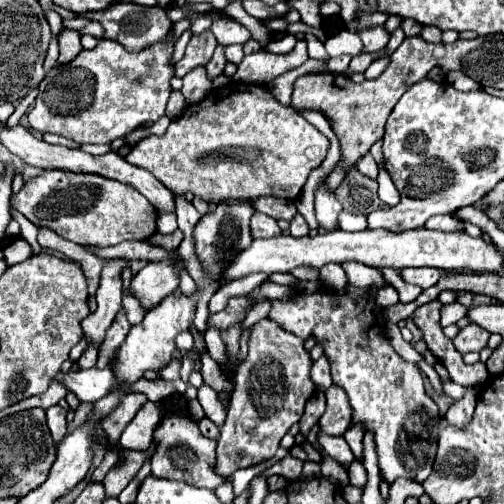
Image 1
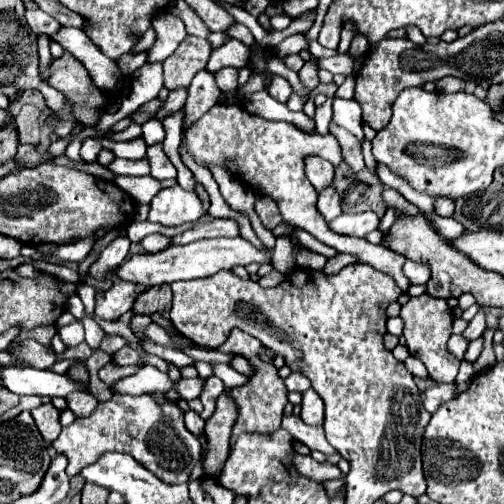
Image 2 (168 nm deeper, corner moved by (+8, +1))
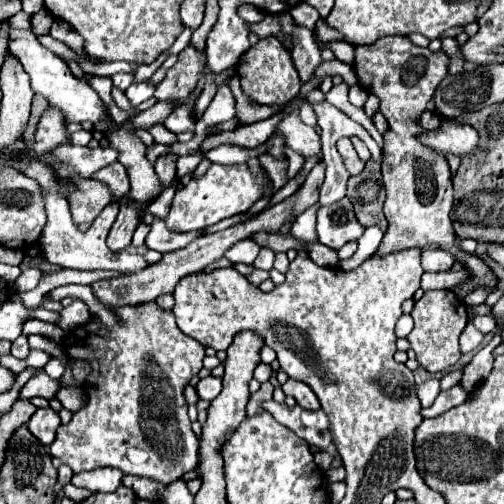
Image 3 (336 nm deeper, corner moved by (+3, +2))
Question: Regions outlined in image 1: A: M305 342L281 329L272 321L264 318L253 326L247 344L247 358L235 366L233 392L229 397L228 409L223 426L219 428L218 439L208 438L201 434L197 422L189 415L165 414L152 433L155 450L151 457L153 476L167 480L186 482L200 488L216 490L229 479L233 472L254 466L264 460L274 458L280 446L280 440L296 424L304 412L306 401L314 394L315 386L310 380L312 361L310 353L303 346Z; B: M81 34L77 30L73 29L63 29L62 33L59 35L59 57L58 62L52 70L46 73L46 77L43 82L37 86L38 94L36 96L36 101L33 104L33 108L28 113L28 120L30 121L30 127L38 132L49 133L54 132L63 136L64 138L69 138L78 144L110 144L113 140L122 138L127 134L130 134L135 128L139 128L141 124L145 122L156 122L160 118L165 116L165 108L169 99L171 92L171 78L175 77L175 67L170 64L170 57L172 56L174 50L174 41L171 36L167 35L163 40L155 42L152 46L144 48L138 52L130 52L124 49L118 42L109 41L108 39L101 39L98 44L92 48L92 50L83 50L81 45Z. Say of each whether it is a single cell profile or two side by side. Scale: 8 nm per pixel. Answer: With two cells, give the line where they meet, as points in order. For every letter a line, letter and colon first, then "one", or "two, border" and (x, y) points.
A: two, border (217, 439), (214, 470), (224, 479)
B: two, border (82, 51), (67, 64), (58, 65)

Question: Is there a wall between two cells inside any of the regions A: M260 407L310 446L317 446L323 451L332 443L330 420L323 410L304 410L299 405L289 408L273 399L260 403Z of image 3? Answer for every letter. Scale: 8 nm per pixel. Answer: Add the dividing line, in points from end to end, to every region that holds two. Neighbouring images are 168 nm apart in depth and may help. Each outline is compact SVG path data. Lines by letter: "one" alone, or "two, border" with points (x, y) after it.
A: one

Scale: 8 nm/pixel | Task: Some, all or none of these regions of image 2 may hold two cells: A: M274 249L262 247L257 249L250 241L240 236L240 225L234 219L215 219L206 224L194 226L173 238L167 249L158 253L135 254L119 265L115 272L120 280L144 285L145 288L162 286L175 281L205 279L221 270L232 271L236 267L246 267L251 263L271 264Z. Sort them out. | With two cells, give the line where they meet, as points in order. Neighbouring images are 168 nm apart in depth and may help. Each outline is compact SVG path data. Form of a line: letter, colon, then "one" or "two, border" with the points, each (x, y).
A: two, border (239, 236), (207, 237), (193, 240), (186, 244), (171, 245)

